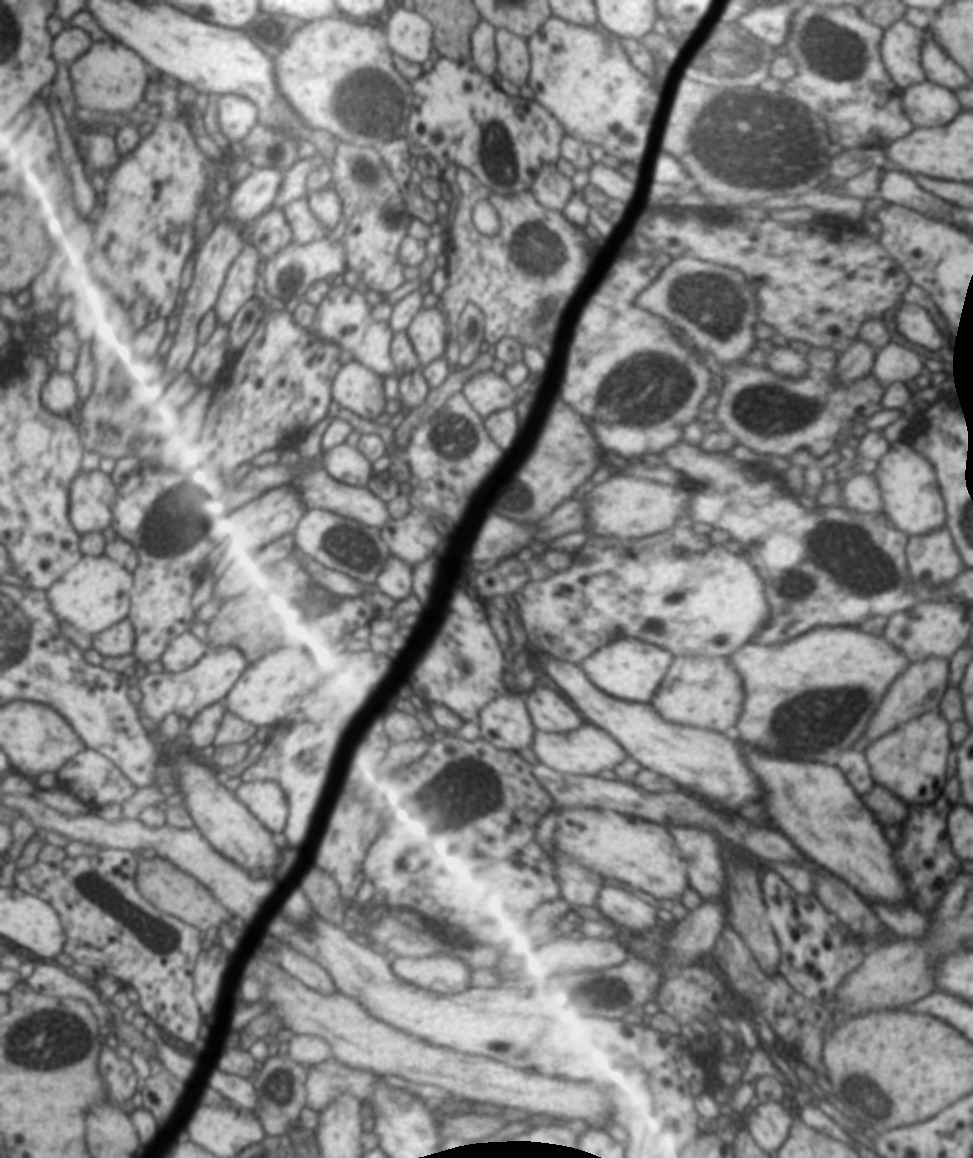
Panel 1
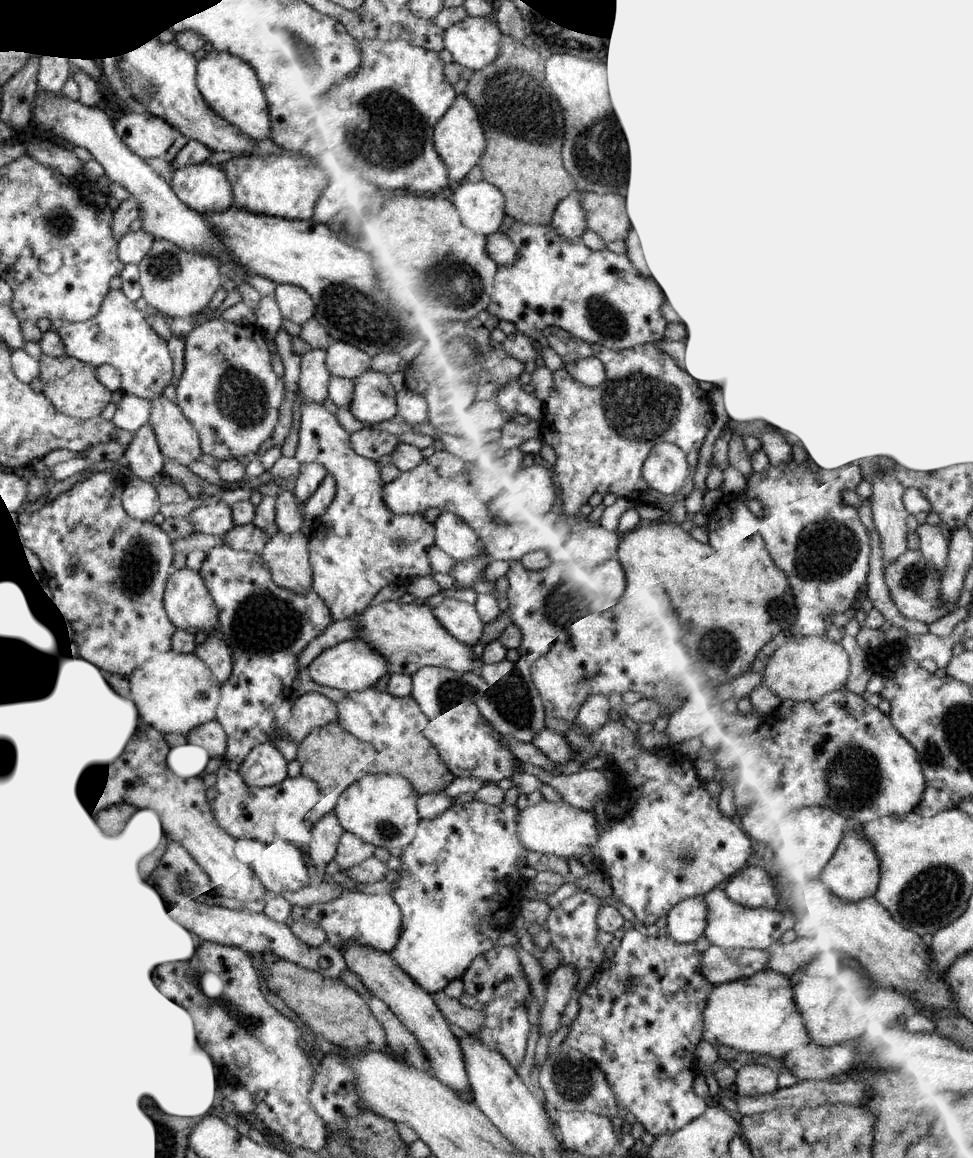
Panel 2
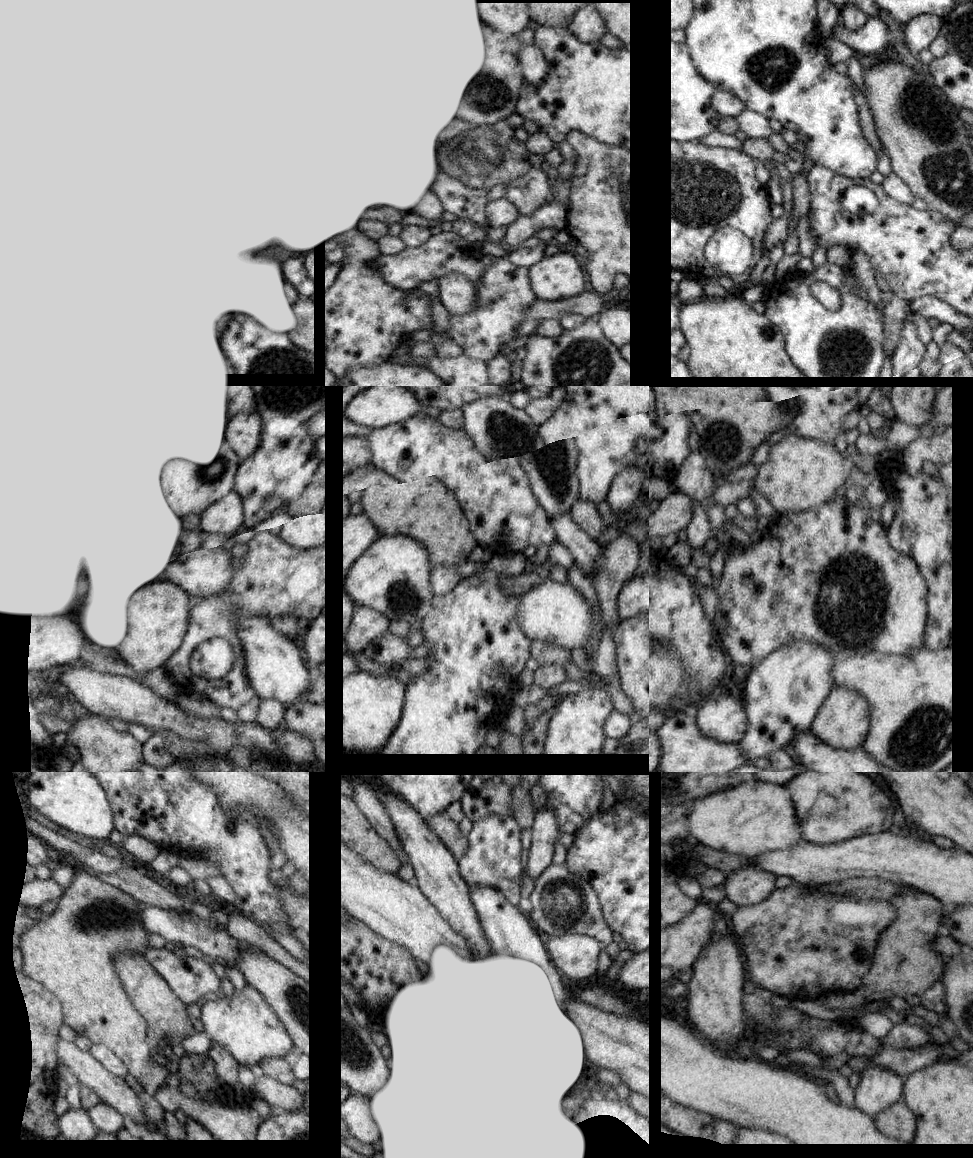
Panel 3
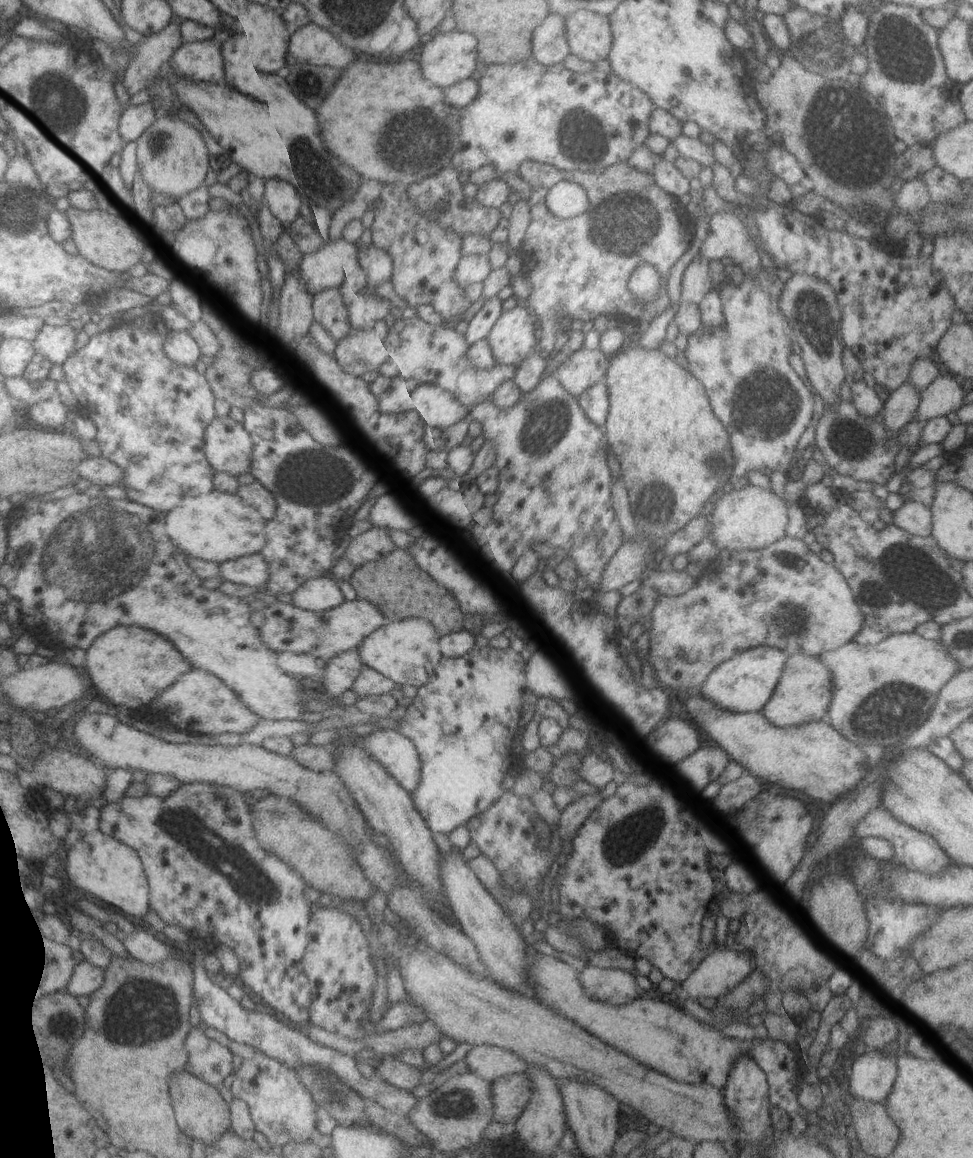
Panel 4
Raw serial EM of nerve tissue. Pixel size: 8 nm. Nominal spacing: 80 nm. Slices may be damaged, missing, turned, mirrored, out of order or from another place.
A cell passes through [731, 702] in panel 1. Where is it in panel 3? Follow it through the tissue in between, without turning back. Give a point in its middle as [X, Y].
[843, 719]

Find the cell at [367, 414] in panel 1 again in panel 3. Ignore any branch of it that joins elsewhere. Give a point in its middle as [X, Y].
[458, 294]

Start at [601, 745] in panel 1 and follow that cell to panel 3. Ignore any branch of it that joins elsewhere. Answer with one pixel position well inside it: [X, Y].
[686, 755]

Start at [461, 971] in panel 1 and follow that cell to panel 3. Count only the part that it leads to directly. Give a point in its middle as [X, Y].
[577, 956]

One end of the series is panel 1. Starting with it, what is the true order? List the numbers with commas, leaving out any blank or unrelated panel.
1, 4, 2, 3

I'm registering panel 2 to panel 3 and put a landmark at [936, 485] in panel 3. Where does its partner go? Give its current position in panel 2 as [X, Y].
[934, 676]

